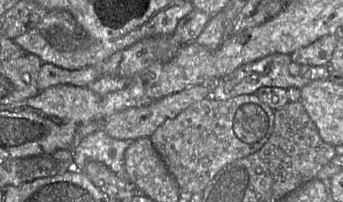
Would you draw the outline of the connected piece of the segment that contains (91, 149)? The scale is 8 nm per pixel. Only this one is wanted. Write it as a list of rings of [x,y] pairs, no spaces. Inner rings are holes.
[[[102,128],[81,139],[77,130],[76,143],[71,148],[73,169],[83,171],[88,162],[100,162],[119,178],[127,180],[124,154],[131,142],[111,138]]]

